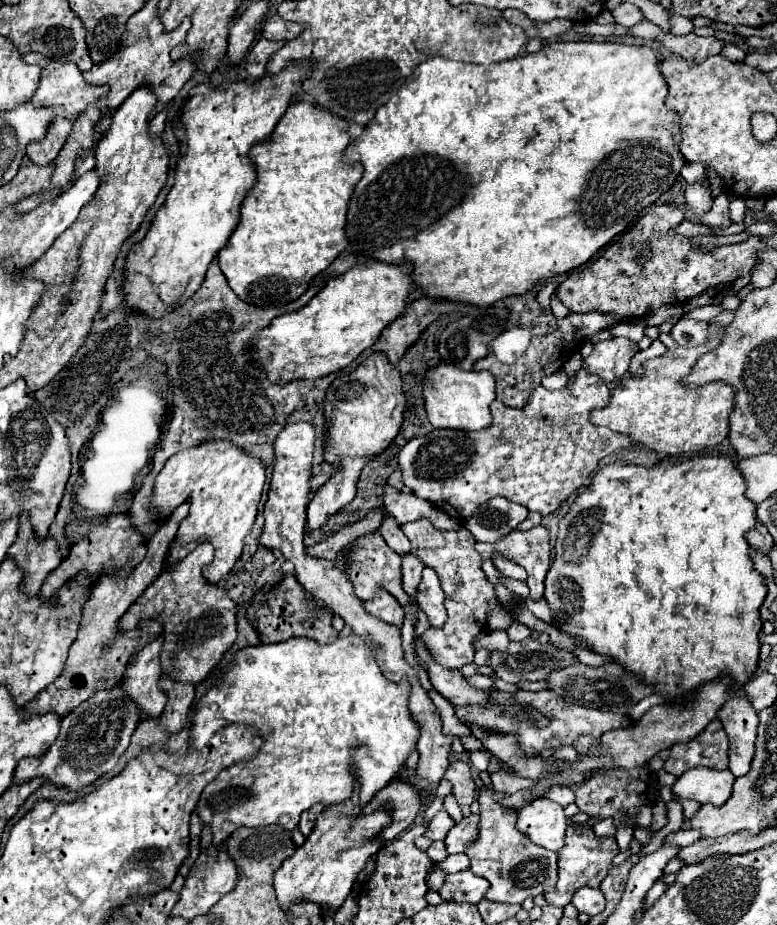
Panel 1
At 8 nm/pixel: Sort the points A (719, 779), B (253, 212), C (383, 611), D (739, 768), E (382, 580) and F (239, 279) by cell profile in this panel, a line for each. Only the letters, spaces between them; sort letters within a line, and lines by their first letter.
A
B F
C
D
E

